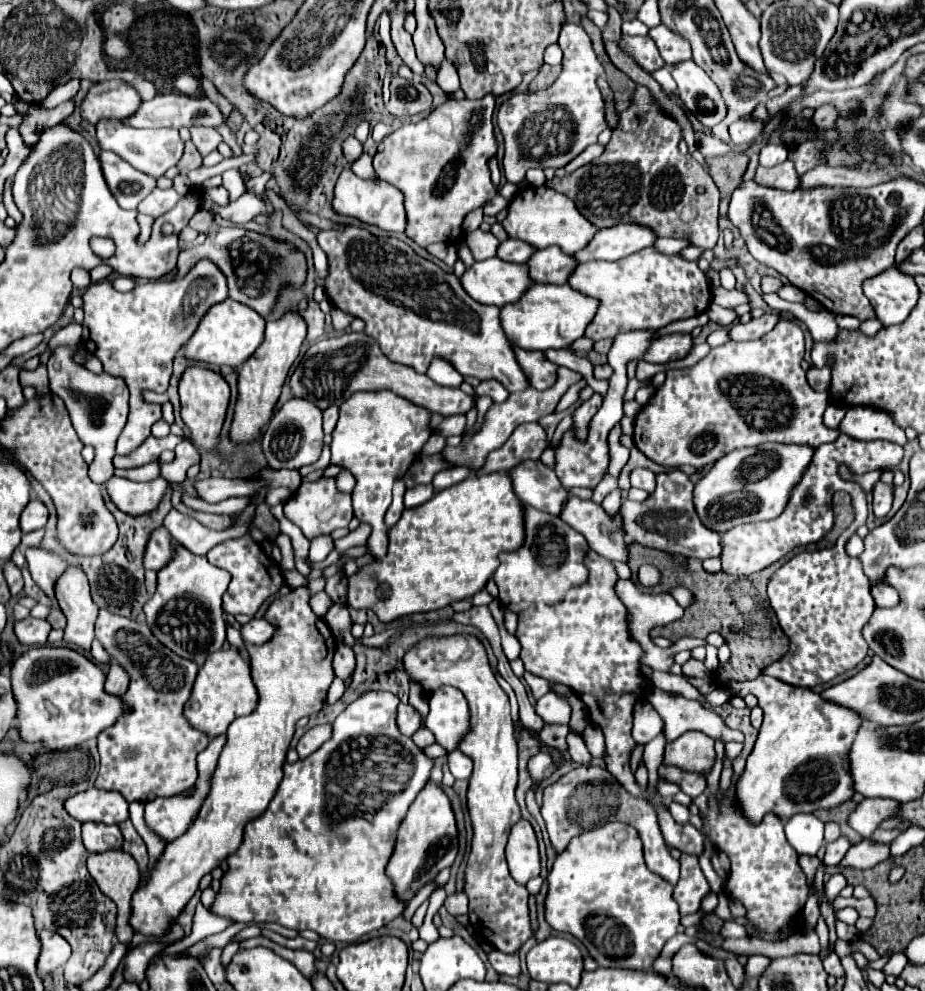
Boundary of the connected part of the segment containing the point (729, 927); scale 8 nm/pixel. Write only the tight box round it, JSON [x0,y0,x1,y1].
[721,922,747,938]

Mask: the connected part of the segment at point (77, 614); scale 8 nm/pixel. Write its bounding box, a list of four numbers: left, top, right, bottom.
[55,568,99,652]

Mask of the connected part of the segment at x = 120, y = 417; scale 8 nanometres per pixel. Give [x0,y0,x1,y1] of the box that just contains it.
[47,348,129,486]

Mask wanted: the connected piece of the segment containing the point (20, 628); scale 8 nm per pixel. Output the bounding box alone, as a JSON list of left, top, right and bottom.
[15,616,51,646]

